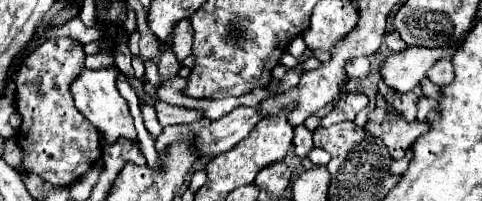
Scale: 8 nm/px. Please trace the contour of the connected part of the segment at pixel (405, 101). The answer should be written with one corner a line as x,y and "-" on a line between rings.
382,79
378,83
378,93
382,94
388,105
392,105
394,113
404,119
404,121
414,121
416,119
416,101
418,101
418,95
414,95
412,91
410,93
394,93
392,89
388,89

